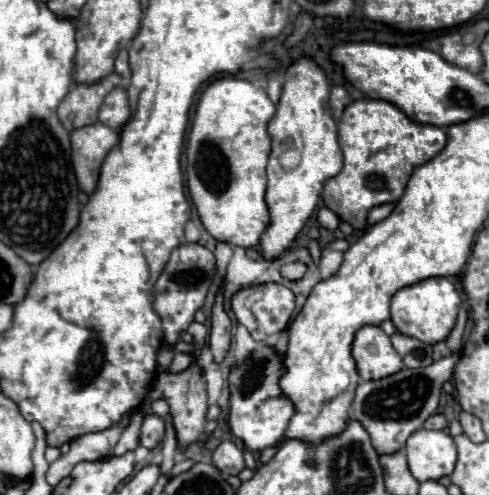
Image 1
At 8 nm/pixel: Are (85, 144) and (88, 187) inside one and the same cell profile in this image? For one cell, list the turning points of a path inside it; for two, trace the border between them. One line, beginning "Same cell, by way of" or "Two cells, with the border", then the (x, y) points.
Same cell, by way of (83, 166)

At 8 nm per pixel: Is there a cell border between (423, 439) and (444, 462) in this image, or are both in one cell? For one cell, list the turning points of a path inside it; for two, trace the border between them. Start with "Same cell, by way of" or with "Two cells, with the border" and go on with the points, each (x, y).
Same cell, by way of (435, 452)

